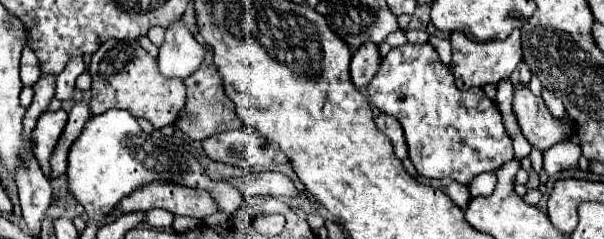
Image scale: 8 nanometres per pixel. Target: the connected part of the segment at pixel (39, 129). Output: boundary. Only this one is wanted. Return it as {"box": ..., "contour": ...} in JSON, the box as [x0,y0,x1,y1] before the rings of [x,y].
{"box":[31,109,67,177],"contour":[[[63,109],[45,111],[39,117],[39,121],[37,121],[35,129],[33,129],[33,135],[31,135],[31,139],[33,139],[33,155],[39,161],[39,167],[45,173],[45,177],[51,175],[49,159],[51,159],[51,153],[53,153],[57,141],[59,141],[59,135],[65,129],[65,123],[67,123],[67,113]]]}

